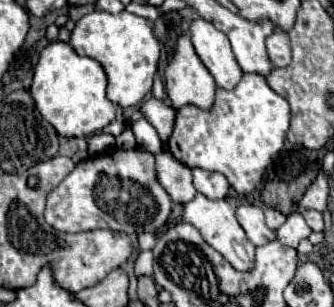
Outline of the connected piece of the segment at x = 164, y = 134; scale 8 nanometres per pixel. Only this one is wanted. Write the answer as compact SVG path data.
M149 98L147 102L143 102L141 112L157 128L161 142L167 144L167 140L169 140L169 136L173 132L173 126L175 126L175 110L169 108L169 106L165 106L161 100Z

